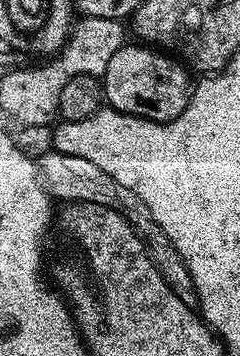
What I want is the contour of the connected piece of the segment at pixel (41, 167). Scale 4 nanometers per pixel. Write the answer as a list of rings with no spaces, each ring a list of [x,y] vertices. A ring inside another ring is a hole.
[[[48,150],[43,157],[38,157],[37,167],[47,191],[56,201],[96,204],[117,210],[121,214],[121,218],[125,218],[131,223],[135,227],[135,231],[142,236],[151,259],[155,261],[159,273],[165,278],[165,282],[171,287],[173,294],[177,294],[177,298],[181,298],[181,302],[185,302],[185,306],[198,309],[199,299],[197,290],[193,286],[193,278],[189,274],[189,266],[185,266],[181,254],[177,254],[177,246],[173,246],[173,242],[169,242],[169,234],[165,234],[165,230],[161,230],[161,226],[157,226],[157,222],[151,217],[149,210],[141,202],[141,198],[136,196],[130,188],[121,186],[121,182],[109,178],[109,174],[105,174],[105,170],[100,170],[98,166],[93,166],[93,162],[89,162],[89,158],[77,158],[71,152]]]

